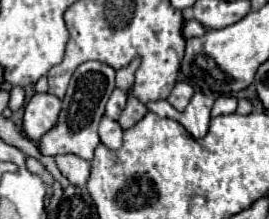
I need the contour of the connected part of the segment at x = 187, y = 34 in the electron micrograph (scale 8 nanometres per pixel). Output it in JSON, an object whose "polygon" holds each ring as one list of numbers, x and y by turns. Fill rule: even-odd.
{"polygon":[[188,20,186,24,184,24,184,30,182,30,182,34,184,34,184,38,194,38,194,36,202,36,206,32,206,28,198,22,198,20]]}

